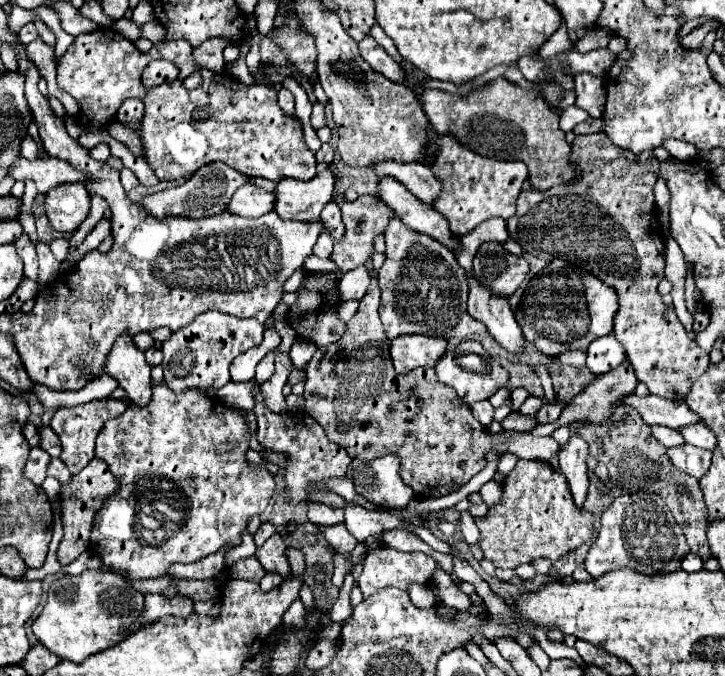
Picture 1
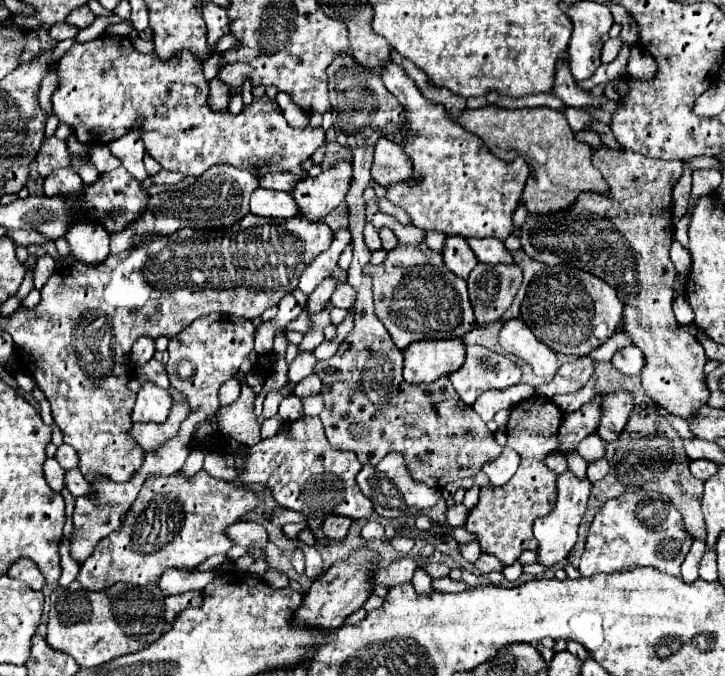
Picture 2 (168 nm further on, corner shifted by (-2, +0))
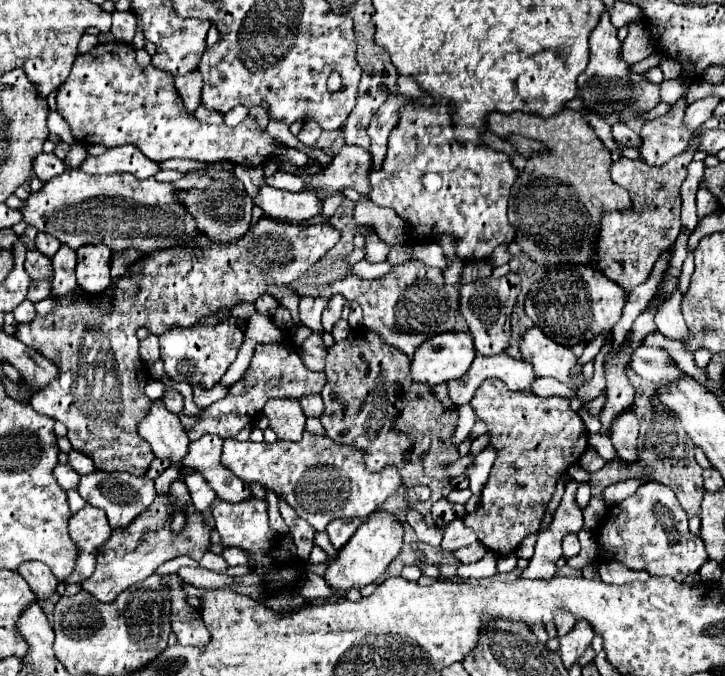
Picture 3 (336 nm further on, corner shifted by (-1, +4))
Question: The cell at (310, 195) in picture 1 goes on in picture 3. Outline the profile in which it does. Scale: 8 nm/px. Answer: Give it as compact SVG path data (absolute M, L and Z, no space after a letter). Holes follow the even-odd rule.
M344 144L332 158L330 166L320 174L308 176L312 186L322 194L334 194L344 188L354 188L360 194L368 192L368 172L372 168L372 156L360 146Z

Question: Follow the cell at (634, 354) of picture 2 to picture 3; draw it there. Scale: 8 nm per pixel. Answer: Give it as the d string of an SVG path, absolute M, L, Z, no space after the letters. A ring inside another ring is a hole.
M640 346L634 352L630 368L644 380L650 380L658 386L668 386L678 382L682 374L678 364L666 354L666 350L648 348L648 346Z

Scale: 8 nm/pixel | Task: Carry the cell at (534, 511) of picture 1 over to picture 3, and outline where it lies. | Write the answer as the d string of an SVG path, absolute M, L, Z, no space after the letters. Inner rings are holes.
M488 378L476 390L476 396L470 400L470 406L478 420L486 422L490 434L490 446L498 452L490 478L482 490L480 506L474 514L464 516L464 524L472 528L478 540L496 554L508 554L518 548L518 544L532 532L538 532L542 522L544 504L556 492L556 482L564 472L580 460L588 448L588 432L580 416L570 408L568 398L540 398L530 392L512 392L504 386L500 378Z

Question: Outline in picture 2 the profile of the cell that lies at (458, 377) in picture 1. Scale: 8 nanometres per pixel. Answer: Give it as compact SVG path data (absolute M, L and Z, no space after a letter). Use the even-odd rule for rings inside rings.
M467 346L465 364L459 368L459 372L449 376L459 398L467 406L471 406L481 392L515 386L519 384L519 378L521 370L515 362L485 346Z

